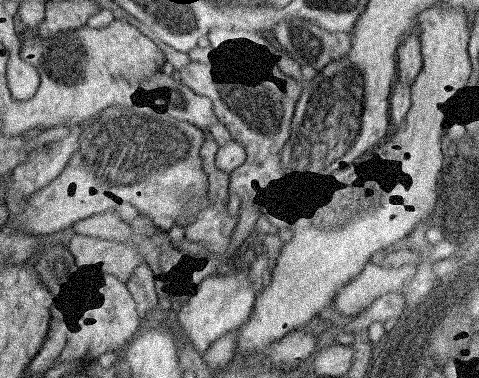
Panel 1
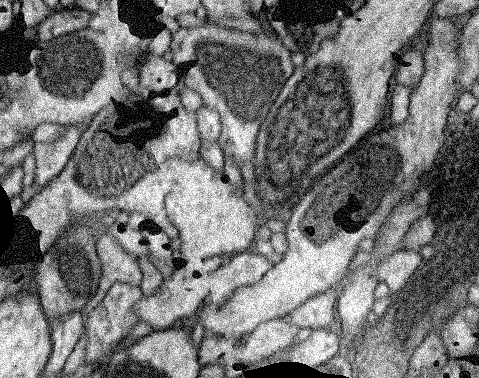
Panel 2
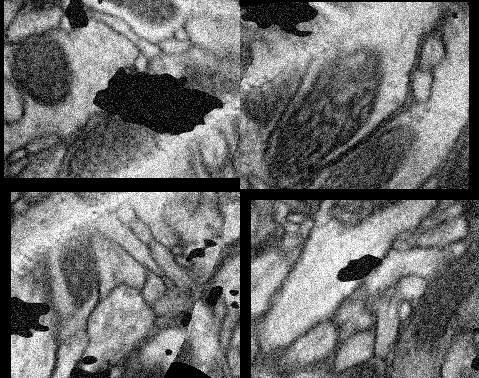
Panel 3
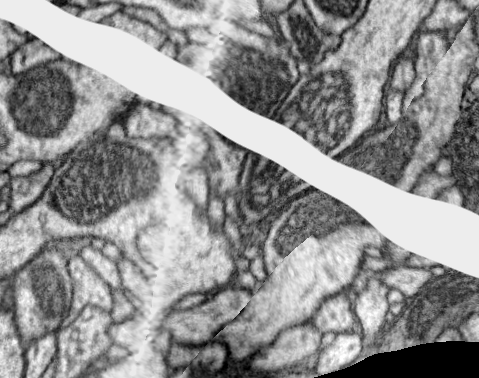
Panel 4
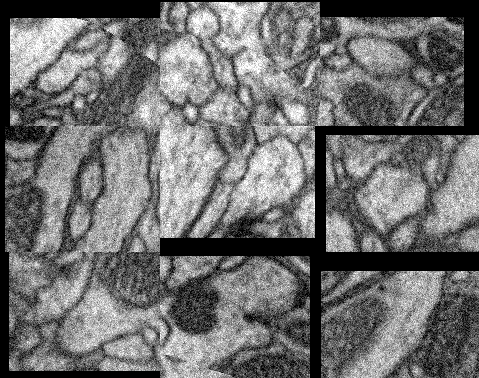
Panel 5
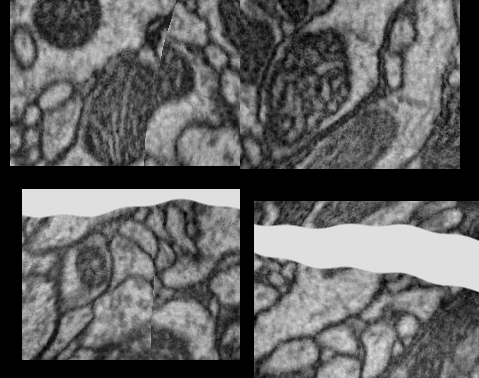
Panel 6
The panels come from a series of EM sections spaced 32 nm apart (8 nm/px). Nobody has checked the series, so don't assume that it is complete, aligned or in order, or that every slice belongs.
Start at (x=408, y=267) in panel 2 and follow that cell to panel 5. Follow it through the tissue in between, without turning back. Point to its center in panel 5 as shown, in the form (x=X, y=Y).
(x=57, y=79)

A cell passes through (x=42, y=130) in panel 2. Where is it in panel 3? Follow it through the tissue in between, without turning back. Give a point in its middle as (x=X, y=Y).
(x=40, y=145)

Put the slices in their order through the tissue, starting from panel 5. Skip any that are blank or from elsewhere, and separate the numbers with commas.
5, 1, 3, 6, 4, 2

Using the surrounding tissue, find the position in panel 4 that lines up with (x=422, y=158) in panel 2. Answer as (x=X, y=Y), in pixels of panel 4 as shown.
(x=440, y=129)

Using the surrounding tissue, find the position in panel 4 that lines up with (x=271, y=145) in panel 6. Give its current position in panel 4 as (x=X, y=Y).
(x=249, y=207)

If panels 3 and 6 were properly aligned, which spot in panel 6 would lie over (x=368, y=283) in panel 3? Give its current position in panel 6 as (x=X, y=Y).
(x=357, y=317)

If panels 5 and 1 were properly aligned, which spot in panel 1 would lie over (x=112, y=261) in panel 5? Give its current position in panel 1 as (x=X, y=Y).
(x=101, y=140)

